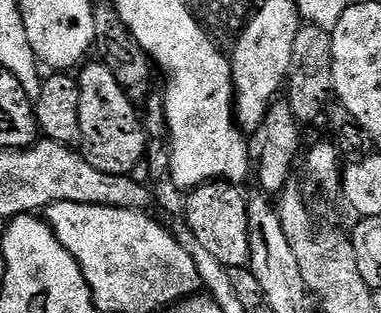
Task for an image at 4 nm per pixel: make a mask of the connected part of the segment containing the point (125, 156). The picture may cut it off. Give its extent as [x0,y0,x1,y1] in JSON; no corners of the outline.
[77,64,147,177]

